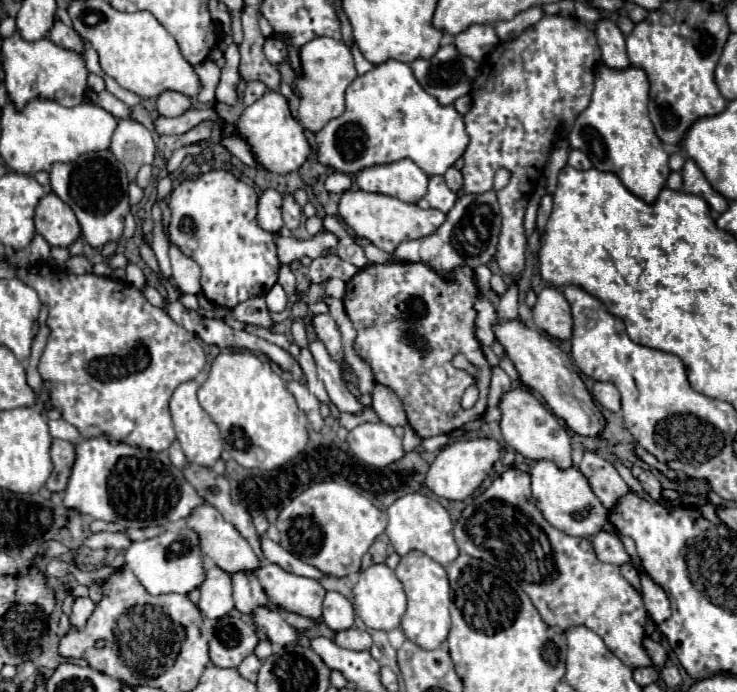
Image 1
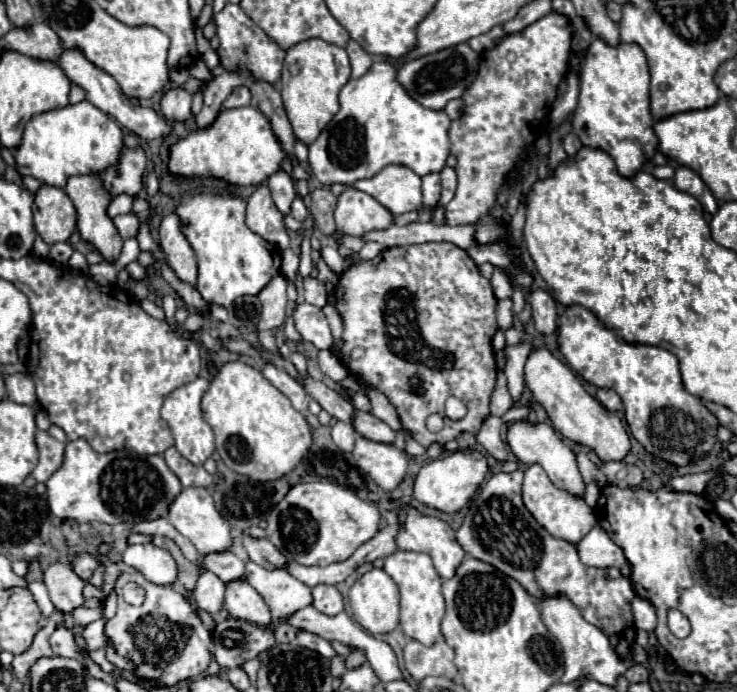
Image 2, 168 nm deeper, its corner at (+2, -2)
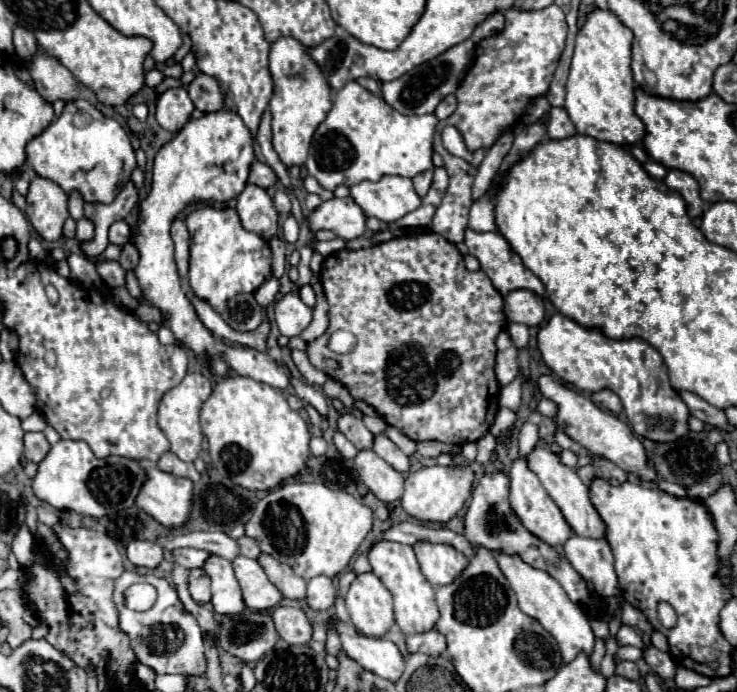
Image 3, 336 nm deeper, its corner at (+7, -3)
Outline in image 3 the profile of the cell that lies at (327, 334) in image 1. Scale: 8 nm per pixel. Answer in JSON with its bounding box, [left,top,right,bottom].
[275,292,311,336]

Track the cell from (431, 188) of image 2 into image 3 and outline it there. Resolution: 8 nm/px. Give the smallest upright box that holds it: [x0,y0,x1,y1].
[413,170,433,196]

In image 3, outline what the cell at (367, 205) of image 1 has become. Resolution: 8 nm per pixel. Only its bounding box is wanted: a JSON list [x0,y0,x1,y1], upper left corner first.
[309,198,365,240]

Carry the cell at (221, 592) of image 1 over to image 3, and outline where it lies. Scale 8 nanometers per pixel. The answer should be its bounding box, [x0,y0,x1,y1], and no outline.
[189,568,211,604]

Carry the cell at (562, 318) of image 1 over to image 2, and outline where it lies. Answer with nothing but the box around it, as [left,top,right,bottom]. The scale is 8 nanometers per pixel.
[528,291,558,335]

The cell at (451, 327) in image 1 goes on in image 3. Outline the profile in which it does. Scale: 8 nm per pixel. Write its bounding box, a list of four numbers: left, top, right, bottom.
[307,232,507,444]

